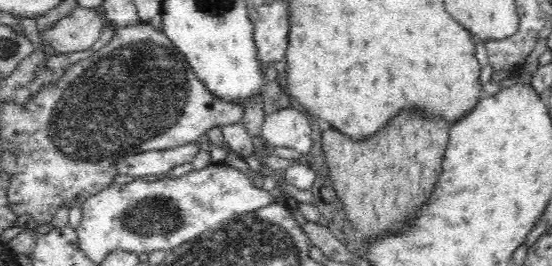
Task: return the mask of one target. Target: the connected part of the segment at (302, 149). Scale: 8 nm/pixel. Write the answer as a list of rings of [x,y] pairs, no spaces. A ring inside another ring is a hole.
[[[291,107],[265,116],[261,139],[269,150],[286,147],[306,155],[313,147],[307,115]]]

